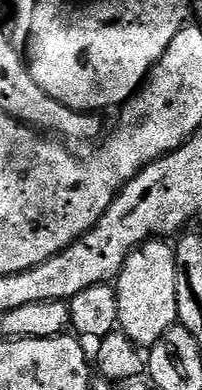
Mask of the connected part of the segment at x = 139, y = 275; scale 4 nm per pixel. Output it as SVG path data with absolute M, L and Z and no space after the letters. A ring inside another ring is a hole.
M152 239L134 249L114 282L119 312L119 329L133 344L156 345L179 319L177 307L177 259L175 245L163 239Z

